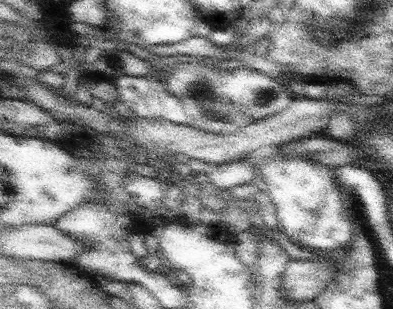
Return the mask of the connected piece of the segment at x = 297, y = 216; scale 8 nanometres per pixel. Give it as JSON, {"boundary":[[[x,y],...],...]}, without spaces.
{"boundary":[[[279,151],[263,159],[259,164],[259,171],[263,181],[268,185],[266,192],[272,199],[277,212],[278,228],[283,231],[293,243],[305,249],[336,250],[349,248],[354,239],[351,218],[345,214],[341,190],[335,181],[333,167],[317,163],[314,159],[287,158],[281,156]]]}

